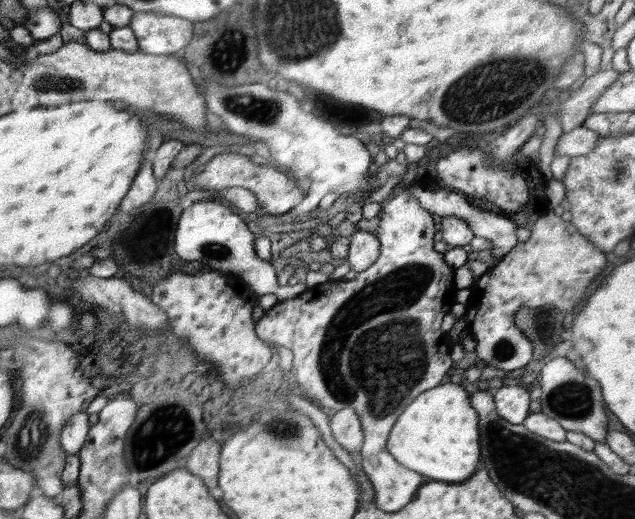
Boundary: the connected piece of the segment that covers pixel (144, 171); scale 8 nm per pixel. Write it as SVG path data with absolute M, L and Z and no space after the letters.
M150 160L142 162L140 165L138 174L128 190L128 196L124 196L122 204L120 204L120 210L122 212L132 212L134 208L143 206L146 202L150 201L154 196L156 190L158 190L159 182L153 175L153 164Z

